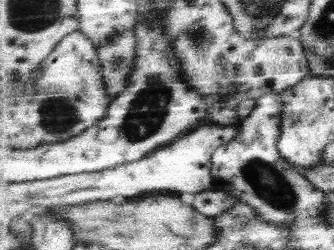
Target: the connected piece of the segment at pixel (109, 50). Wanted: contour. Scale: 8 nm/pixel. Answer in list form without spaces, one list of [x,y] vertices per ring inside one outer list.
[[[134,28],[122,32],[114,42],[97,47],[103,66],[103,79],[112,101],[127,89],[129,78],[135,71],[136,47]]]

